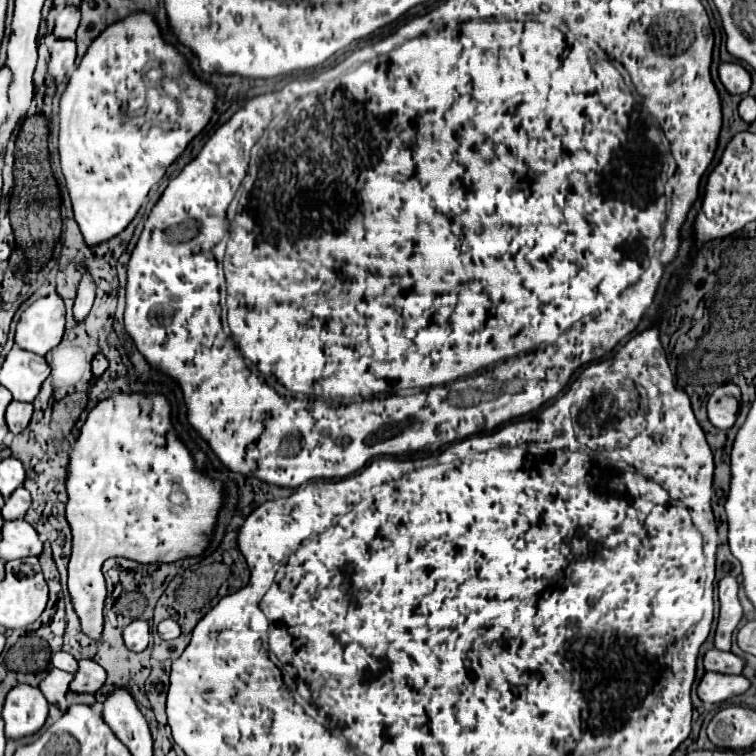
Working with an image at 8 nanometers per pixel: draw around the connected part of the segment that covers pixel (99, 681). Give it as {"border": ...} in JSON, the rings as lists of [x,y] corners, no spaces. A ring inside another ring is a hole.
{"border":[[[79,660],[79,670],[71,682],[73,692],[95,694],[105,682],[105,670],[93,660]]]}

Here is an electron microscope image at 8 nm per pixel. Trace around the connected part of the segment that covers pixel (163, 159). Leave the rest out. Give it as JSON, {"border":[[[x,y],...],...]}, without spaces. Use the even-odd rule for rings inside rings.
{"border":[[[137,10],[107,26],[91,42],[63,90],[59,106],[59,160],[75,222],[89,248],[109,242],[131,224],[151,188],[165,176],[169,164],[183,154],[187,144],[211,120],[217,100],[215,86],[197,78],[189,60],[175,46],[167,42],[163,46],[161,42],[161,28],[153,14]]]}

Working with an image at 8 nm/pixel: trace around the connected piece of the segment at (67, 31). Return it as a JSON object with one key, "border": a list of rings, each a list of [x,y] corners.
{"border":[[[65,6],[61,8],[57,20],[55,20],[55,38],[75,38],[75,30],[79,26],[79,8],[77,6]]]}

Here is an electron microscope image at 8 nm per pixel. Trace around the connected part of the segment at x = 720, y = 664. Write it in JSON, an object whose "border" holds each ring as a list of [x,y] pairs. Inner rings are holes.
{"border":[[[717,648],[709,650],[703,658],[705,670],[715,670],[715,672],[725,672],[725,674],[741,674],[743,670],[743,660],[735,656],[733,652],[721,652]]]}

